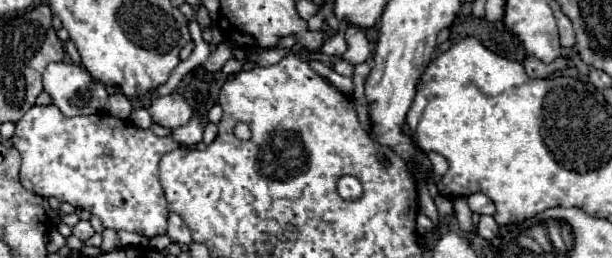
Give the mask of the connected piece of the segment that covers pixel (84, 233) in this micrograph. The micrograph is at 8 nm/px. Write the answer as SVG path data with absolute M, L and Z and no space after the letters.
M80 220L74 228L72 228L72 234L78 238L78 240L88 240L90 236L94 236L94 228L90 226L90 222L88 220Z

